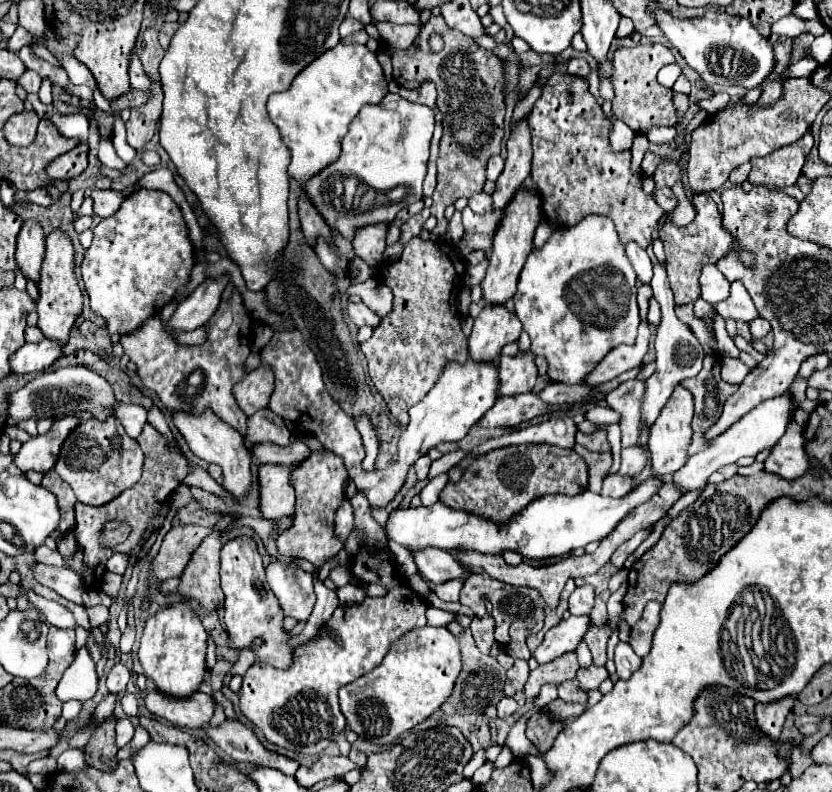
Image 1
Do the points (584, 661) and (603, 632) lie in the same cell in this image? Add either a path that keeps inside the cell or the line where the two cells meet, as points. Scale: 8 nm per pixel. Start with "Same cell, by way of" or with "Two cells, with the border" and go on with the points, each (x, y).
Two cells, with the border (584, 638), (587, 642), (587, 645), (589, 646), (592, 655), (592, 664)

